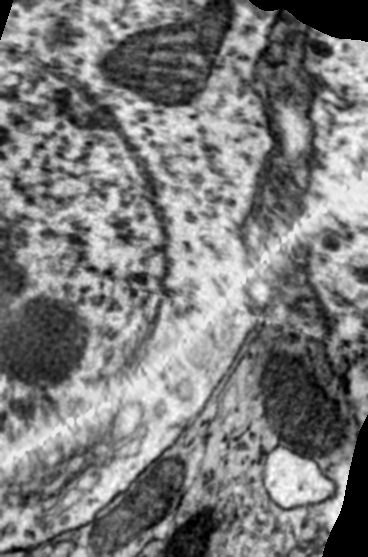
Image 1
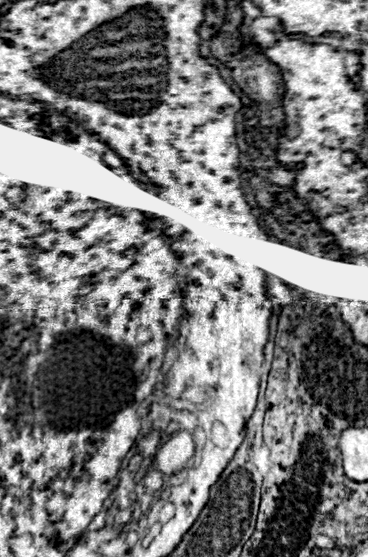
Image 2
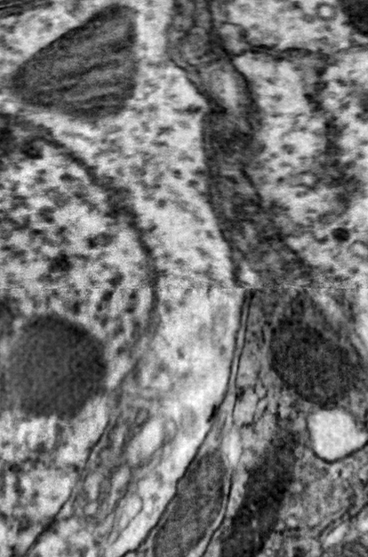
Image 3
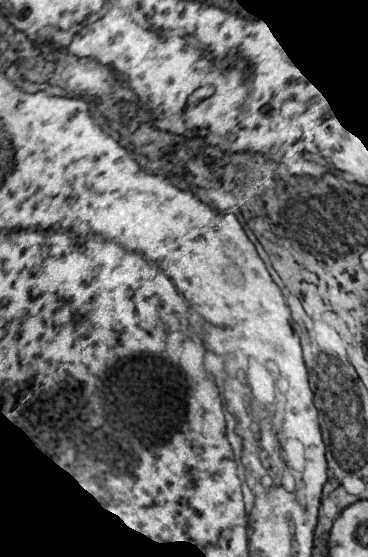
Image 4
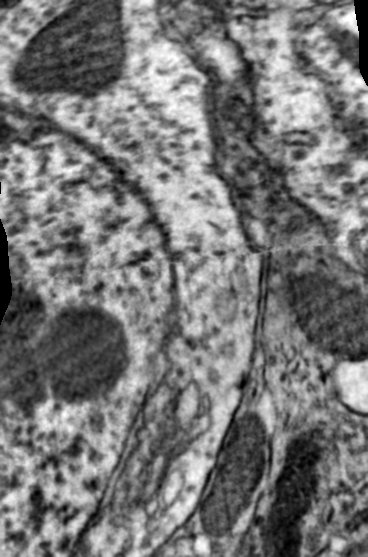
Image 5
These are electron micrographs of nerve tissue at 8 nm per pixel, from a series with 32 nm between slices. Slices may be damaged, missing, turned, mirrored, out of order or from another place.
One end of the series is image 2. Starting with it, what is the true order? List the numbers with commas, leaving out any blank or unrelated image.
2, 3, 4, 5, 1

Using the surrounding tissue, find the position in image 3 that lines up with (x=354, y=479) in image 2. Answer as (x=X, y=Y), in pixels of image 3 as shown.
(x=326, y=459)

